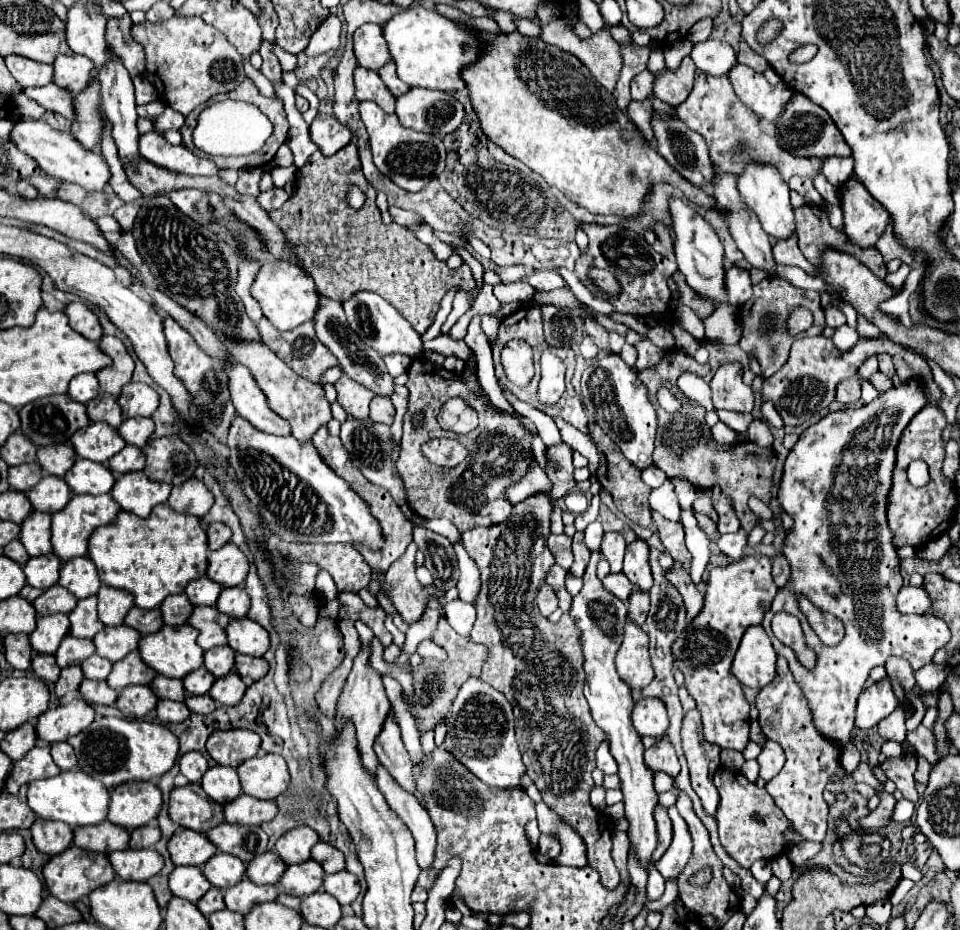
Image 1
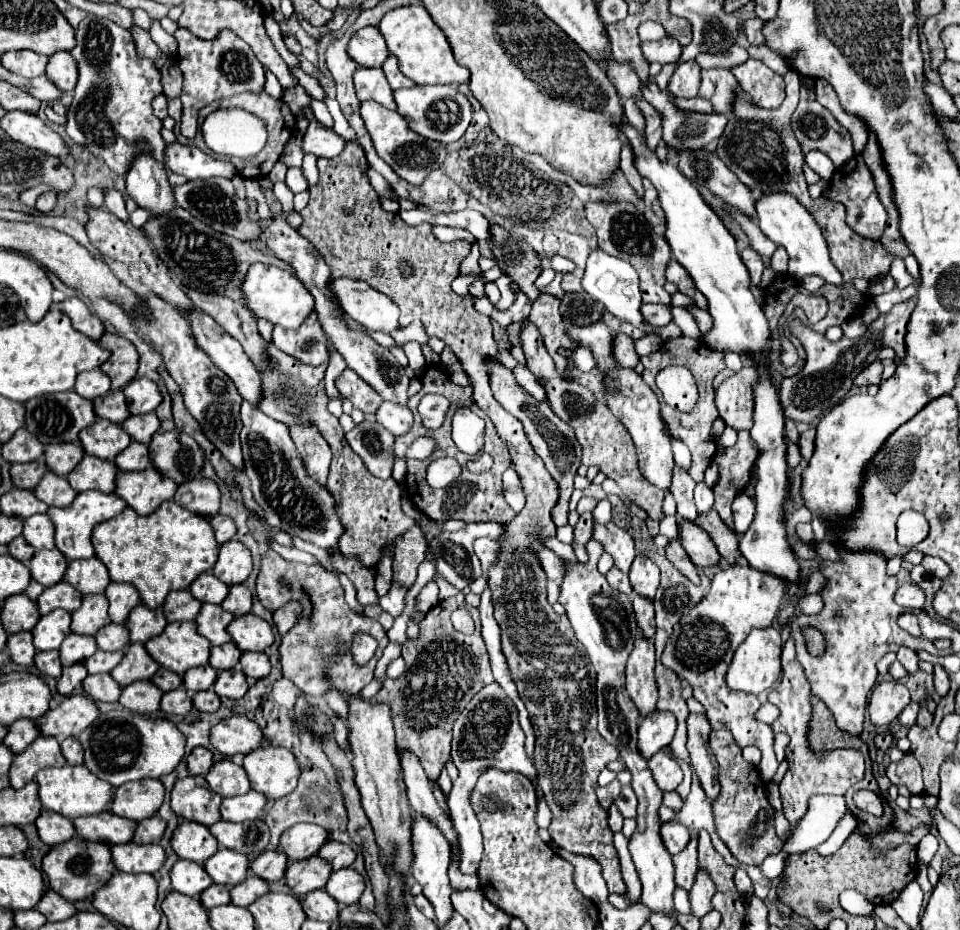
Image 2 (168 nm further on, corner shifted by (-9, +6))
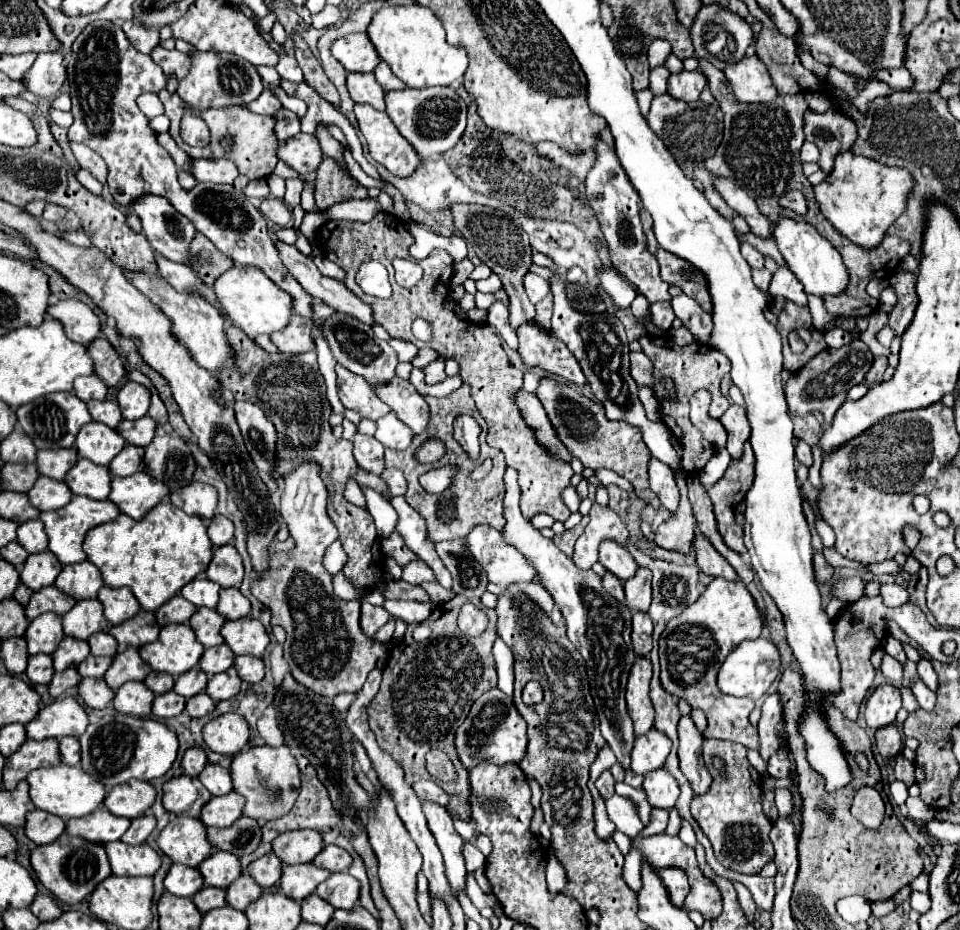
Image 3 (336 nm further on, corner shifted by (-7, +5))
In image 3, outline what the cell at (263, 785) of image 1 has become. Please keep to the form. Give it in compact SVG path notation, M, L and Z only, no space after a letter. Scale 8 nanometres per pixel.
M257 745L243 749L233 757L231 763L231 777L233 777L233 791L243 795L247 799L243 815L253 817L253 819L277 819L283 817L295 803L299 795L299 769L297 761L291 755L289 747L269 747L269 745Z

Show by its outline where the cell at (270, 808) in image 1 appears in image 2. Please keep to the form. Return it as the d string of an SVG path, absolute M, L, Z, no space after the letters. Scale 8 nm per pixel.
M249 790L243 796L223 798L221 802L221 818L227 822L245 822L245 820L257 820L259 814L265 808L267 798L263 794L257 794Z

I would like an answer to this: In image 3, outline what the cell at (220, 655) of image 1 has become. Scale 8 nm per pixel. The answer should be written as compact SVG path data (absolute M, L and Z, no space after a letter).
M223 643L217 647L209 647L205 649L199 667L207 673L207 675L215 675L215 673L223 673L227 671L235 661L235 655L231 655L231 649Z

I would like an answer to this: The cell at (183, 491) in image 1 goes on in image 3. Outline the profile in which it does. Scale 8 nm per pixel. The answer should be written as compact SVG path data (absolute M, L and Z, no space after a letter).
M189 483L187 487L171 493L171 503L187 515L197 515L209 521L217 509L217 489L209 483Z

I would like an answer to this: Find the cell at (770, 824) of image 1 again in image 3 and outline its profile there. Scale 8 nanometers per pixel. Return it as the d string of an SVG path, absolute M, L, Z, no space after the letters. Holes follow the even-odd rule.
M705 739L703 741L703 759L705 759L705 767L713 769L709 771L713 775L713 785L705 795L699 795L693 799L691 803L691 813L697 819L697 823L701 825L703 833L709 837L715 857L729 869L737 871L737 873L759 873L763 869L763 865L767 861L773 861L773 845L769 841L769 831L771 831L771 821L763 815L761 809L761 775L751 767L751 763L747 761L747 749L741 743L731 743L731 741L721 741L721 739ZM719 755L725 763L727 763L727 779L723 779L723 775L719 775L719 771L715 771L711 767L711 757Z

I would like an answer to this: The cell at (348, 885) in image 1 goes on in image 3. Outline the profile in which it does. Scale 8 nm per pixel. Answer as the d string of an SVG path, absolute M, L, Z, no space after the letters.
M343 871L333 873L329 879L325 879L315 893L335 909L351 909L359 899L359 887L361 883L353 875Z

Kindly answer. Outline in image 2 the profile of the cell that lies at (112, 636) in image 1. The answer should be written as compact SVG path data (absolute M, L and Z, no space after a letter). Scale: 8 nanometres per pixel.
M109 624L105 628L101 628L97 634L95 634L95 642L101 650L123 650L127 646L127 640L129 638L129 632L125 630L123 624Z

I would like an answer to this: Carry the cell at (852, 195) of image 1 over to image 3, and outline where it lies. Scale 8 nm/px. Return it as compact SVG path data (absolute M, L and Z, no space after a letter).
M851 151L837 155L833 171L815 187L815 199L821 213L833 227L861 247L875 247L883 241L885 231L903 213L905 197L911 189L911 173L899 167L887 167L873 159L853 155Z

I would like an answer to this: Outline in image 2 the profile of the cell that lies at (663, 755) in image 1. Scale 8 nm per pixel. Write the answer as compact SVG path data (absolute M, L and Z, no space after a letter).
M667 752L655 754L649 760L649 770L653 772L653 780L657 782L661 792L673 792L683 780L681 766Z

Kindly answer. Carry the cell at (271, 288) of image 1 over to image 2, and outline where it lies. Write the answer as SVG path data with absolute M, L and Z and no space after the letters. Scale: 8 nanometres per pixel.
M251 264L245 280L241 284L241 292L245 294L247 308L253 312L255 318L265 318L271 324L279 324L283 328L297 328L305 320L307 314L313 312L313 296L303 286L299 278L295 278L291 272L281 270L277 266L269 264Z

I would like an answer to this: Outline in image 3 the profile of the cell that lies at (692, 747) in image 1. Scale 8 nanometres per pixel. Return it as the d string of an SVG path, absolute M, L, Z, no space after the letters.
M689 715L679 721L679 765L685 777L691 781L695 795L703 795L711 787L711 777L703 775L703 757L701 757L703 735L697 731Z

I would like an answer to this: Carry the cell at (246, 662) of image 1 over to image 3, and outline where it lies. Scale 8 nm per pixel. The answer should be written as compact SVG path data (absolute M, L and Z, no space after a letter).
M241 655L235 659L235 665L233 665L239 673L239 677L247 683L259 683L265 675L265 665L263 665L263 659L259 657L251 657L251 655Z

